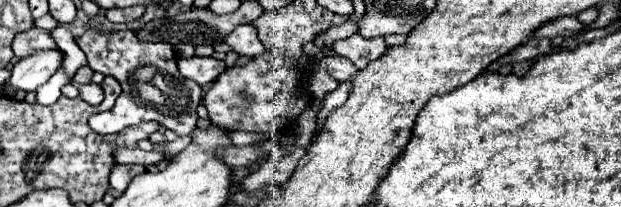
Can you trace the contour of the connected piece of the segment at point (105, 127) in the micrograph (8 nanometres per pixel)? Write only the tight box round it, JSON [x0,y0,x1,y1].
[77,28,203,136]

